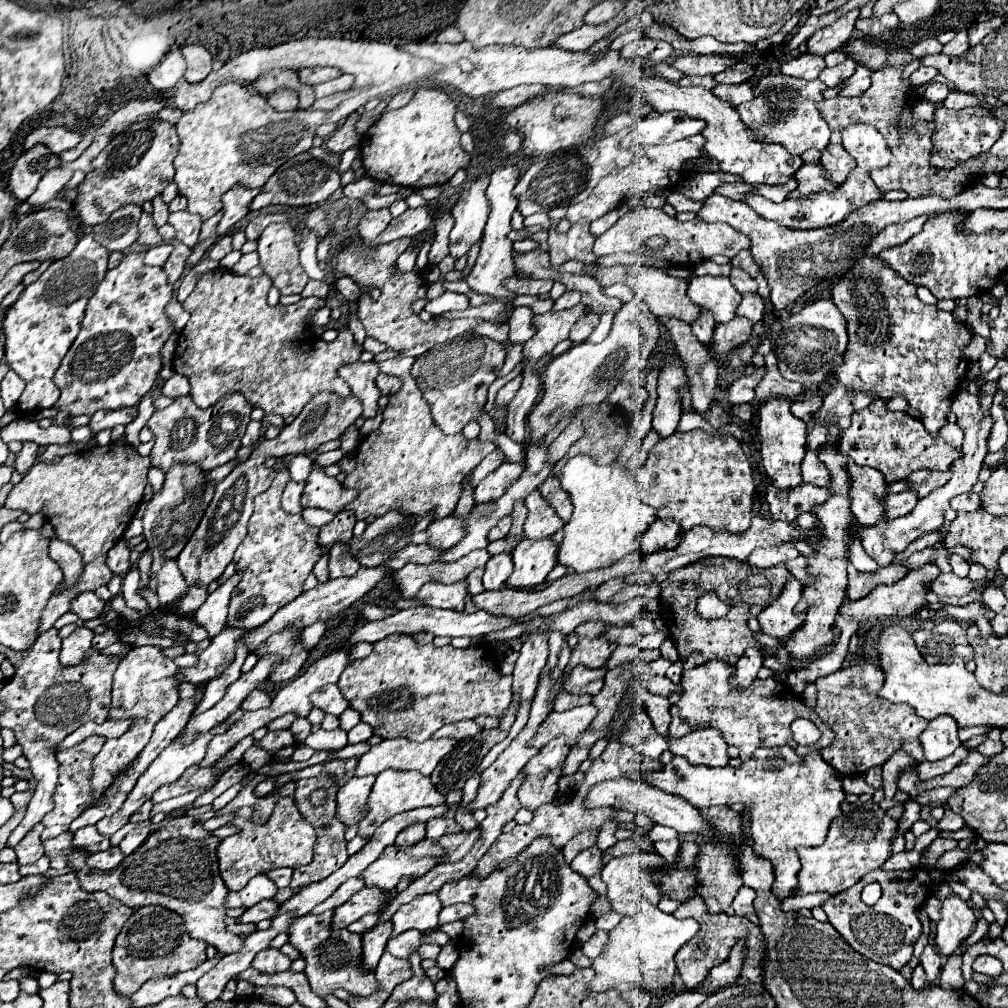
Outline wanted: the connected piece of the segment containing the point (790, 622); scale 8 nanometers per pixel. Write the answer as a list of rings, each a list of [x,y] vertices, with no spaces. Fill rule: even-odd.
[[[789,577],[781,595],[757,615],[759,625],[763,627],[763,633],[785,639],[787,635],[791,635],[803,625],[803,615],[793,613],[797,601],[801,599],[801,591],[803,591],[801,581],[797,581],[795,577]]]

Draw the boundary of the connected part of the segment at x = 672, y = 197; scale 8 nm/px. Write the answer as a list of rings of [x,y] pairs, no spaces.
[[[672,190],[667,197],[669,203],[677,212],[695,212],[698,213],[706,200],[692,201],[687,199],[678,190]]]

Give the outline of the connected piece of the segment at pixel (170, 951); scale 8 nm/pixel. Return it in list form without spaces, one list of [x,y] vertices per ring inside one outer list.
[[[155,905],[139,907],[125,923],[123,931],[117,935],[113,947],[113,965],[117,969],[113,985],[115,991],[131,997],[153,975],[175,975],[179,971],[201,965],[205,959],[205,943],[187,935],[187,929],[183,927],[183,919],[179,915]]]

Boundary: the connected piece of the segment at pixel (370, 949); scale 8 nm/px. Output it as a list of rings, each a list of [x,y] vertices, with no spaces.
[[[391,921],[381,923],[363,935],[363,957],[361,957],[361,961],[363,961],[365,971],[373,971],[377,967],[389,937],[391,937]]]

